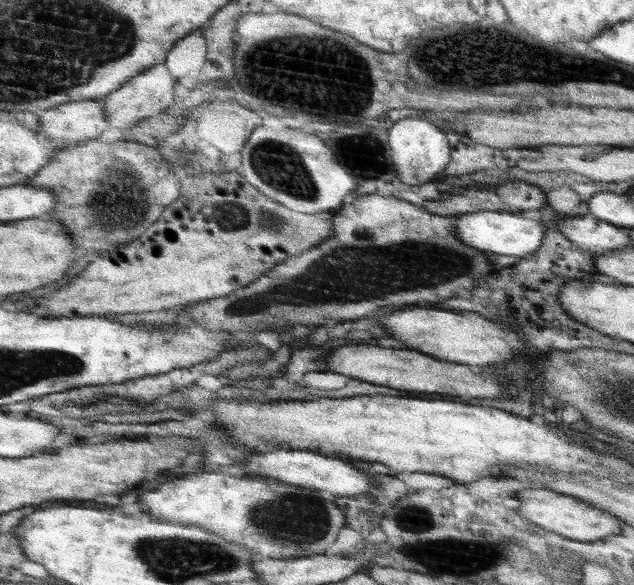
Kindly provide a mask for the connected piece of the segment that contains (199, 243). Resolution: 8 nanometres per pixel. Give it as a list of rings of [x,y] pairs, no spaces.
[[[238,171],[222,173],[202,172],[194,175],[194,177],[185,177],[182,199],[164,208],[163,215],[155,223],[148,226],[148,230],[142,237],[132,243],[122,244],[118,249],[99,255],[85,269],[84,281],[82,281],[82,275],[80,275],[80,279],[76,279],[72,285],[64,287],[62,291],[49,293],[44,296],[48,297],[48,299],[40,301],[40,305],[36,309],[32,309],[32,312],[40,313],[40,315],[44,313],[44,315],[62,315],[62,317],[86,317],[86,315],[106,315],[106,313],[114,313],[114,311],[120,311],[120,313],[128,313],[128,311],[132,311],[132,313],[134,311],[160,311],[160,309],[170,309],[170,307],[176,307],[176,305],[188,305],[188,303],[198,303],[198,301],[224,297],[237,289],[252,284],[252,281],[266,276],[272,269],[284,261],[292,259],[292,257],[298,257],[302,251],[311,249],[314,245],[319,245],[326,237],[331,237],[332,221],[334,221],[335,213],[336,211],[320,213],[296,212],[294,209],[284,206],[283,203],[277,203],[275,199],[262,194],[260,190],[257,190],[255,186],[242,178]]]

